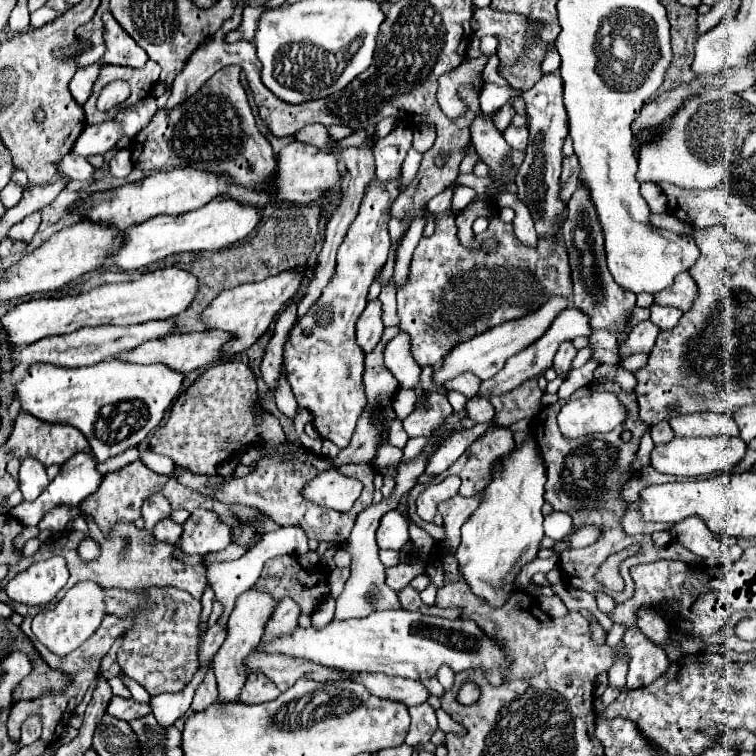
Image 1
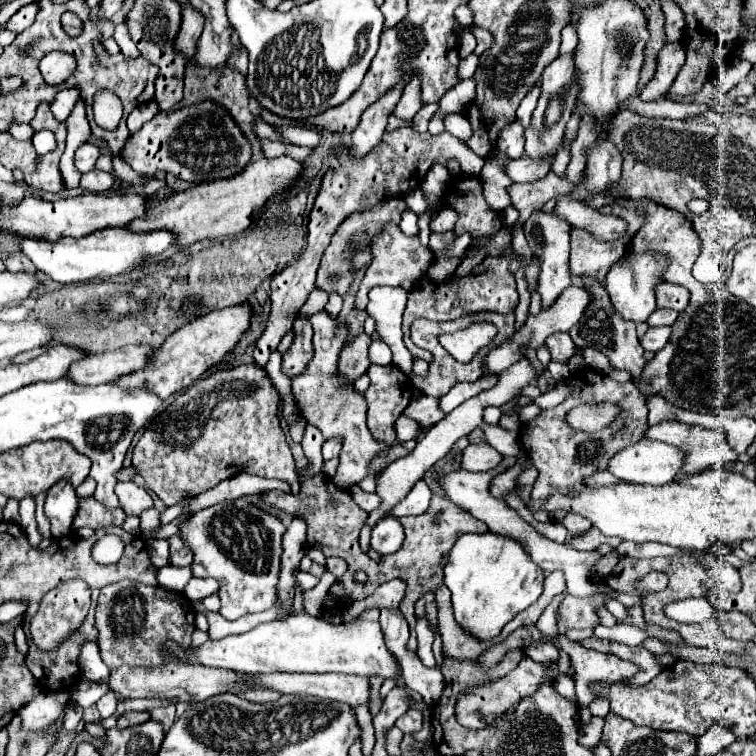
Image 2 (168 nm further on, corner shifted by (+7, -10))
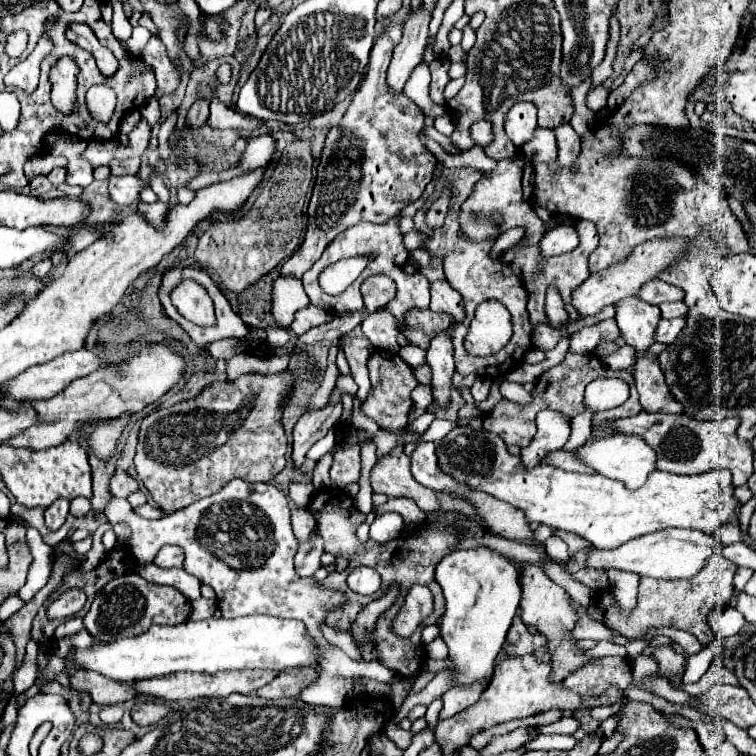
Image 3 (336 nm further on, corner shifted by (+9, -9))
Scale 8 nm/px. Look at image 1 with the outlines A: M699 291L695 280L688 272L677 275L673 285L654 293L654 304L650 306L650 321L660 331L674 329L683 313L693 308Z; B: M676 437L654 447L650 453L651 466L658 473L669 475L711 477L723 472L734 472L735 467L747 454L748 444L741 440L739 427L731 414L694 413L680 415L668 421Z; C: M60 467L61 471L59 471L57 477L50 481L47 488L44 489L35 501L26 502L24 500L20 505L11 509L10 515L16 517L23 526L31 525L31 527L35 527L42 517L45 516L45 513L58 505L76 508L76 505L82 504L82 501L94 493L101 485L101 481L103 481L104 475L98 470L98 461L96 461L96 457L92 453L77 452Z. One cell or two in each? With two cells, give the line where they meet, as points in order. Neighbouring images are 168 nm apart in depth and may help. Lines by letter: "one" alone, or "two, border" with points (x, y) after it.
A: two, border (654, 304), (672, 306), (682, 313)
B: two, border (739, 436), (707, 436), (676, 437)
C: one

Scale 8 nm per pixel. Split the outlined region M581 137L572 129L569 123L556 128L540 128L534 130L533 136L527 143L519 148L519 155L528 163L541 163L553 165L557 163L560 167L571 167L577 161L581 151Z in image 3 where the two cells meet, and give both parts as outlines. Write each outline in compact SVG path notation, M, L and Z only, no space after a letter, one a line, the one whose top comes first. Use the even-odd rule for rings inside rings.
M569 123L553 128L557 141L557 164L571 167L577 161L581 151L581 137Z
M537 127L527 143L519 148L519 155L528 163L553 165L557 163L557 141L551 128Z

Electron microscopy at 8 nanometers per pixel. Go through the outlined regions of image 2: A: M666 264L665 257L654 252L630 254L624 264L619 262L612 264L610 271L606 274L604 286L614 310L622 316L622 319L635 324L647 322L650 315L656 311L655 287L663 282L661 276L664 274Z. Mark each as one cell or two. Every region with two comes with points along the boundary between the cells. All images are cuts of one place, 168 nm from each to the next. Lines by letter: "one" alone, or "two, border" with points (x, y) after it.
A: one

